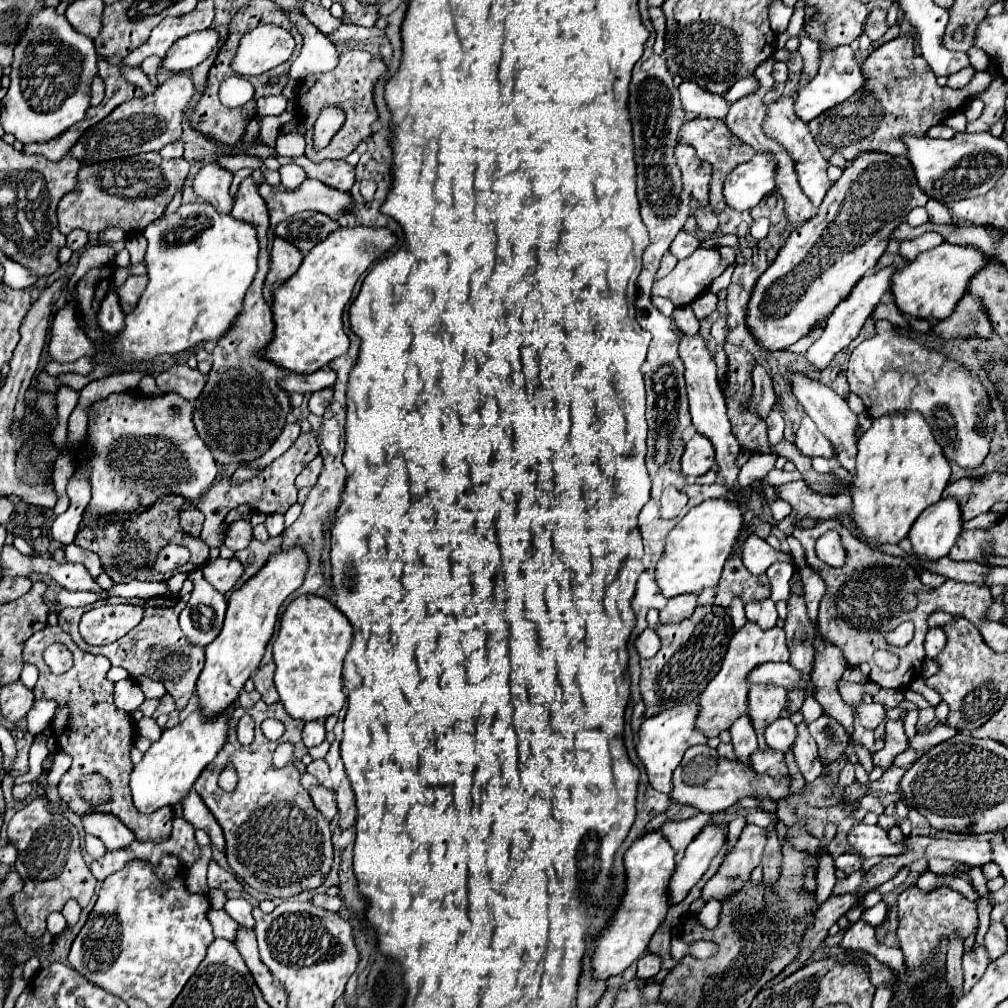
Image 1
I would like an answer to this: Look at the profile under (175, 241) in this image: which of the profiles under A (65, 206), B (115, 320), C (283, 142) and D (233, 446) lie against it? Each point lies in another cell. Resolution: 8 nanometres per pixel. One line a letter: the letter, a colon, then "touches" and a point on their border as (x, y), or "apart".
A: touches (151, 222)
B: touches (121, 329)
C: apart
D: touches (255, 273)

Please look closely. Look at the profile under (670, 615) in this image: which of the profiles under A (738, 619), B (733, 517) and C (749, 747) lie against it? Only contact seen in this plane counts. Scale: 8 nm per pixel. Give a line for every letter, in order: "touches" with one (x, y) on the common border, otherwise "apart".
A: apart
B: touches (682, 594)
C: apart

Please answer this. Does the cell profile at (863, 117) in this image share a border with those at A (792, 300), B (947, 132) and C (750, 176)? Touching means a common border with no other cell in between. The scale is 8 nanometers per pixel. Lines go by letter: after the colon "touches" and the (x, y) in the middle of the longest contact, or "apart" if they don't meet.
A: touches (877, 152)
B: touches (933, 126)
C: apart

